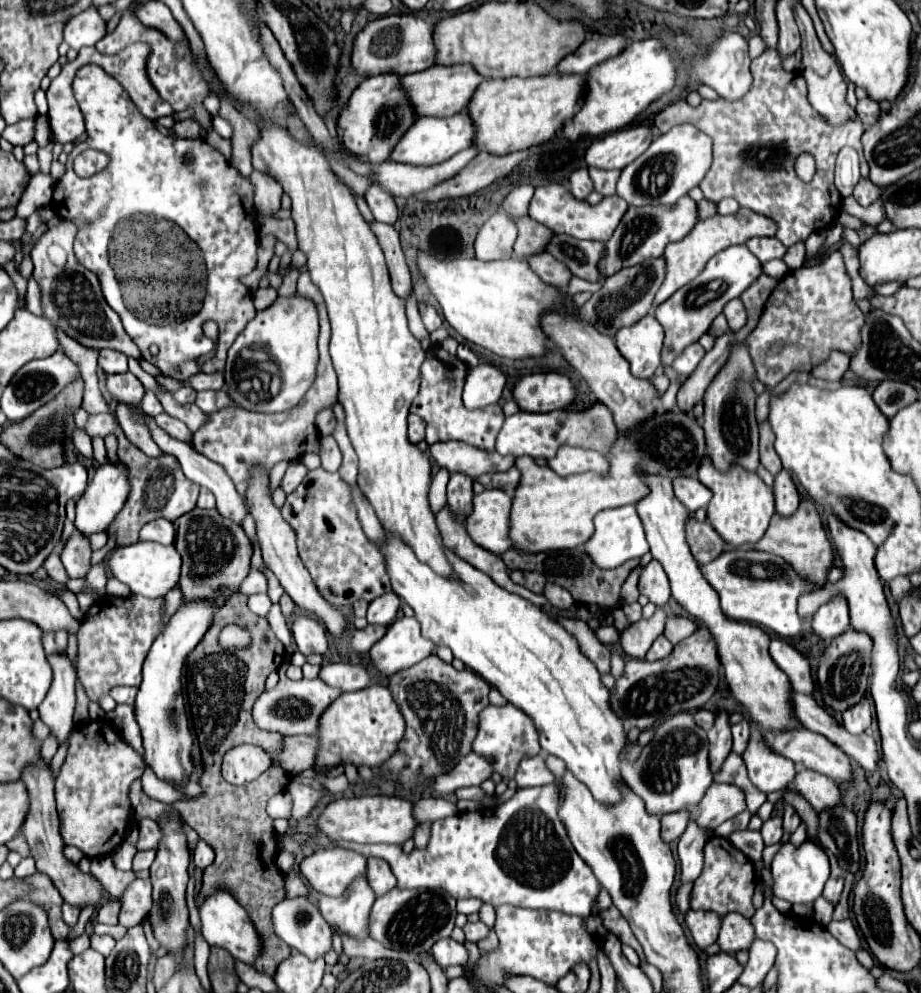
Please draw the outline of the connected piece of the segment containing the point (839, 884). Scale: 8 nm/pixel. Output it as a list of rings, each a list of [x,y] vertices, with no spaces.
[[[829,879],[829,881],[825,883],[823,897],[825,897],[829,903],[837,905],[837,903],[839,903],[839,897],[841,897],[841,891],[843,891],[843,879]]]

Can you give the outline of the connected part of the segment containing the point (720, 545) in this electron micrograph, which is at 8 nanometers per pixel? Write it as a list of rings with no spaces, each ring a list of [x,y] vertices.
[[[689,513],[685,531],[689,549],[697,563],[709,563],[725,549],[725,541],[717,535],[717,531],[713,531],[709,523],[699,523],[693,513]]]

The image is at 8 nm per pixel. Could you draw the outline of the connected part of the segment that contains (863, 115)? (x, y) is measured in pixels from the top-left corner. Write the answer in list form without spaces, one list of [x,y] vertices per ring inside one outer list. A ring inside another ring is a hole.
[[[861,99],[859,103],[857,103],[857,117],[863,121],[863,125],[873,125],[873,123],[877,123],[877,113],[881,115],[881,109],[879,109],[879,105],[877,105],[877,101],[873,101],[873,99]]]

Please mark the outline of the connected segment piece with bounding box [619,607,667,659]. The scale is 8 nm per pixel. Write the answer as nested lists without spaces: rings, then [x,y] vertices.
[[[659,607],[651,619],[641,619],[641,621],[629,625],[621,633],[621,639],[619,639],[619,645],[621,645],[623,653],[627,657],[633,657],[633,659],[645,659],[653,641],[663,633],[665,619],[667,619],[667,615]]]

